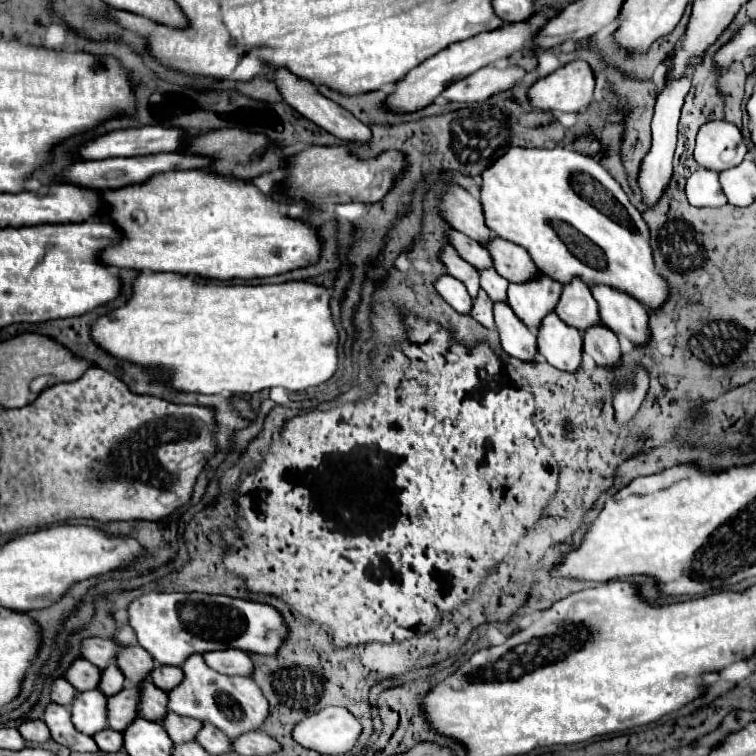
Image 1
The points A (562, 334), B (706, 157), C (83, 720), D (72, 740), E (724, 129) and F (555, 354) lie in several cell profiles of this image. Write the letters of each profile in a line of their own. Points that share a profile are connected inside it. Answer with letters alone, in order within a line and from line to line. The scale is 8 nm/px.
A F
B E
C
D

